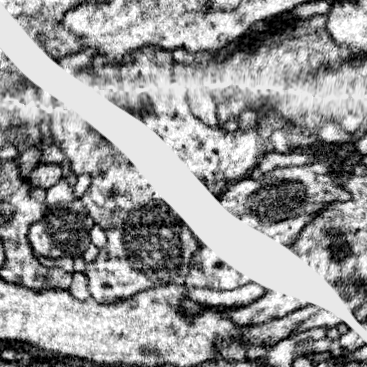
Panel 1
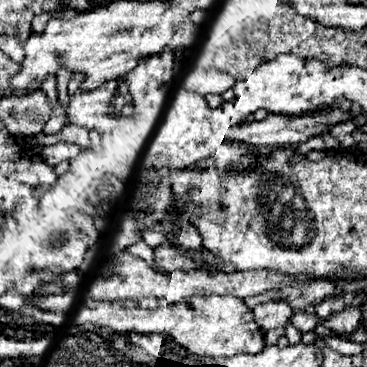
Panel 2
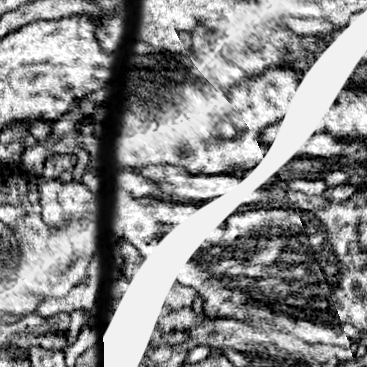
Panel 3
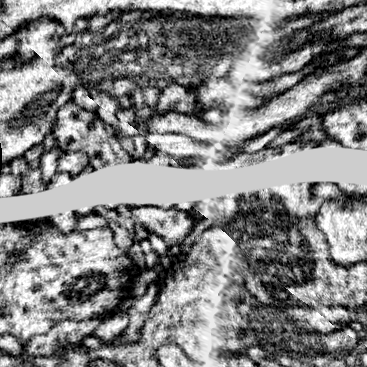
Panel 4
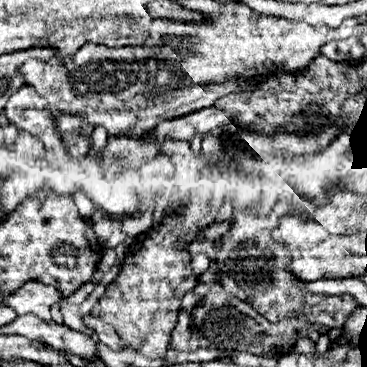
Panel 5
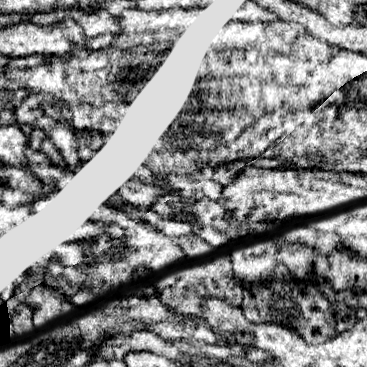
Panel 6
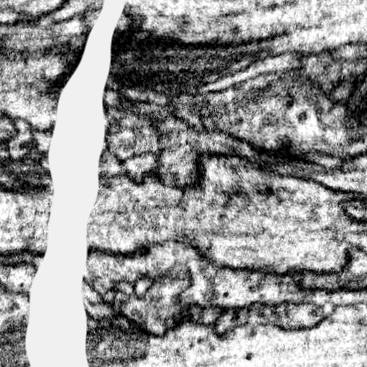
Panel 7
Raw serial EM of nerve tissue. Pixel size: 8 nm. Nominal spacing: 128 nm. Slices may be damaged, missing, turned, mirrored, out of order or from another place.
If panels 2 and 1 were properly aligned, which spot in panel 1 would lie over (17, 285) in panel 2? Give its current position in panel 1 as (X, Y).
(14, 317)

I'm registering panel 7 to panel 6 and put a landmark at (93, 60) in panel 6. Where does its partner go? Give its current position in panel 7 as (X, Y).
(68, 62)

